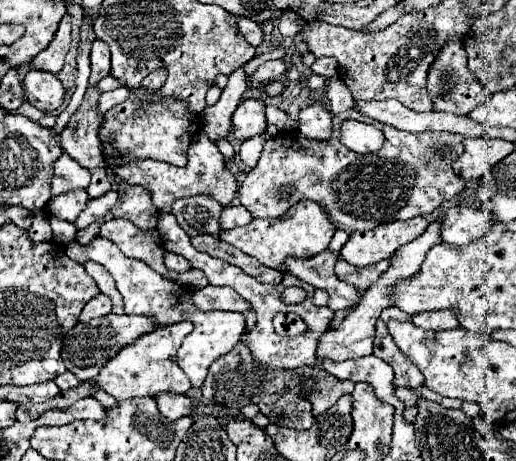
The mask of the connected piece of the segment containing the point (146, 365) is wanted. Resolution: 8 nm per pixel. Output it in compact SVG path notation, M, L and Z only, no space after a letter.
M184 320L172 326L164 326L160 330L154 330L146 336L142 336L138 342L124 346L98 374L96 382L100 388L108 394L112 394L116 400L128 400L138 396L154 396L160 392L172 392L172 394L186 394L190 390L188 376L180 370L176 364L176 352L184 338L192 332L194 324Z

